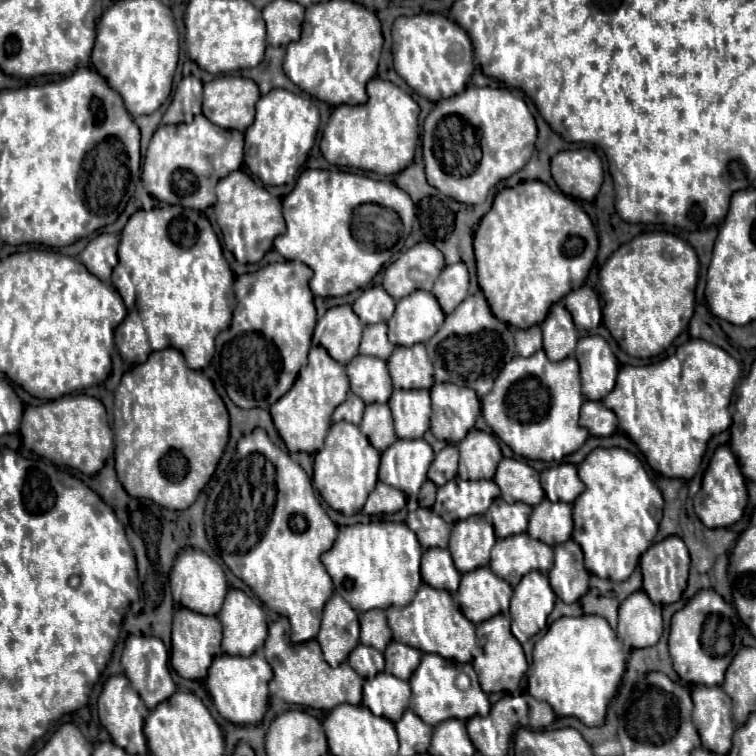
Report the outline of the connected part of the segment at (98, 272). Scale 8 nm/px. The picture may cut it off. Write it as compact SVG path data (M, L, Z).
M98 234L88 242L88 246L82 250L78 258L82 264L86 264L86 268L94 276L98 276L100 280L108 280L112 268L118 262L116 248L118 248L118 234Z

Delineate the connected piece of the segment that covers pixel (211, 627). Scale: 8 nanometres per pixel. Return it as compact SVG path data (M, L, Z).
M178 608L172 622L172 656L170 656L172 668L182 678L190 678L190 680L206 678L212 660L222 654L220 640L222 640L222 626L216 616L202 616L190 612L188 608Z

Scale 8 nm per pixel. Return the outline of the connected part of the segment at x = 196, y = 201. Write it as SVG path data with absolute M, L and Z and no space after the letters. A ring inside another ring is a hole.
M204 114L190 124L160 124L150 140L142 166L142 184L158 200L204 212L216 202L214 186L226 174L241 169L244 134L212 124Z

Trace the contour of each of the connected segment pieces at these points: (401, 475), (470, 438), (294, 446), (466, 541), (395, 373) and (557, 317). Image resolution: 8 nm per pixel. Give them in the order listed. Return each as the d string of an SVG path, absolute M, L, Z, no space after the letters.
M424 438L396 440L382 452L380 480L406 494L416 494L426 480L434 452Z
M470 430L468 436L458 444L460 450L460 470L462 480L484 480L492 478L502 452L498 440L482 430Z
M312 346L308 352L308 364L298 374L298 380L276 404L270 406L274 426L290 452L314 454L324 446L326 432L330 428L332 412L348 394L348 376L344 364L338 364L322 346Z
M470 516L470 520L456 522L450 536L450 554L458 572L464 574L488 566L494 542L494 528L484 516Z
M424 344L396 346L388 358L388 370L394 388L424 388L434 384L434 366Z
M562 302L550 308L546 320L542 322L543 350L552 362L564 360L566 356L574 356L574 348L578 342L578 332L574 328L570 312Z

